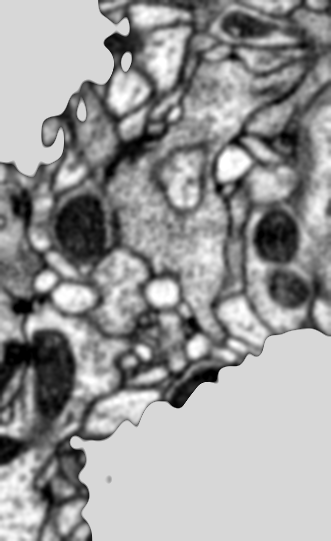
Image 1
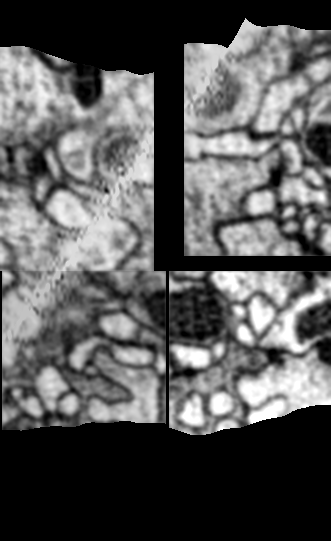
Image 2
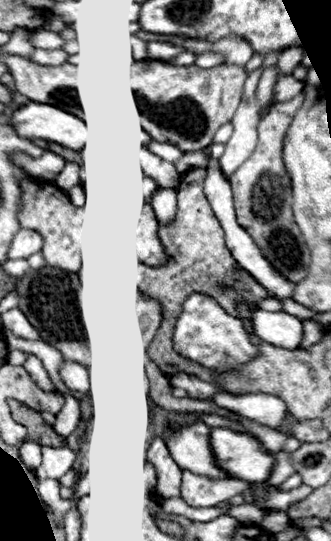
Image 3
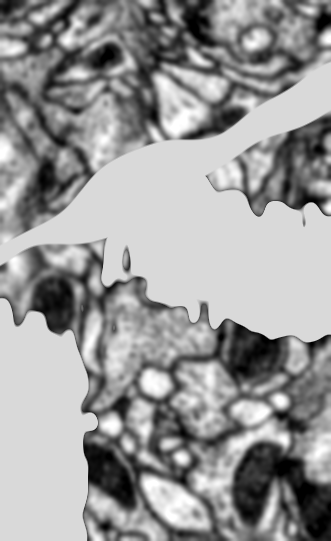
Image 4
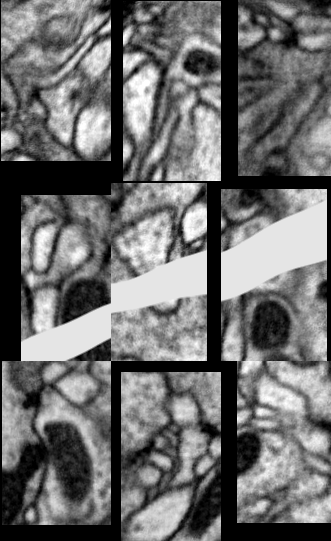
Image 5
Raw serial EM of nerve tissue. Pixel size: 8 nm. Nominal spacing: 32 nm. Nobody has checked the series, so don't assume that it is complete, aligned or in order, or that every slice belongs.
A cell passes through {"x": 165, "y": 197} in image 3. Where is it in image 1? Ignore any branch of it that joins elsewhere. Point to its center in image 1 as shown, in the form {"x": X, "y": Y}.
{"x": 160, "y": 292}

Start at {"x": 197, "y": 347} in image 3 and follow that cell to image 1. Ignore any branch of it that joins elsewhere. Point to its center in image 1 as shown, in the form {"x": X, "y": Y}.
{"x": 182, "y": 177}

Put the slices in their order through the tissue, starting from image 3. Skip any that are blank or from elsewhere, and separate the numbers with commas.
3, 2, 5, 4, 1

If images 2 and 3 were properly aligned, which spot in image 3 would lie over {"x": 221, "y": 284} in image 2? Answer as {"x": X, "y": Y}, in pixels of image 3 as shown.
{"x": 67, "y": 264}

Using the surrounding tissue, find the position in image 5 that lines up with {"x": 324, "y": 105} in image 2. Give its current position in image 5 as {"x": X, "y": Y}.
{"x": 281, "y": 448}

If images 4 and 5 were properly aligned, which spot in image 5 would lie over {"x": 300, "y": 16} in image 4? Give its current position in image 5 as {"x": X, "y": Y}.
{"x": 14, "y": 10}

